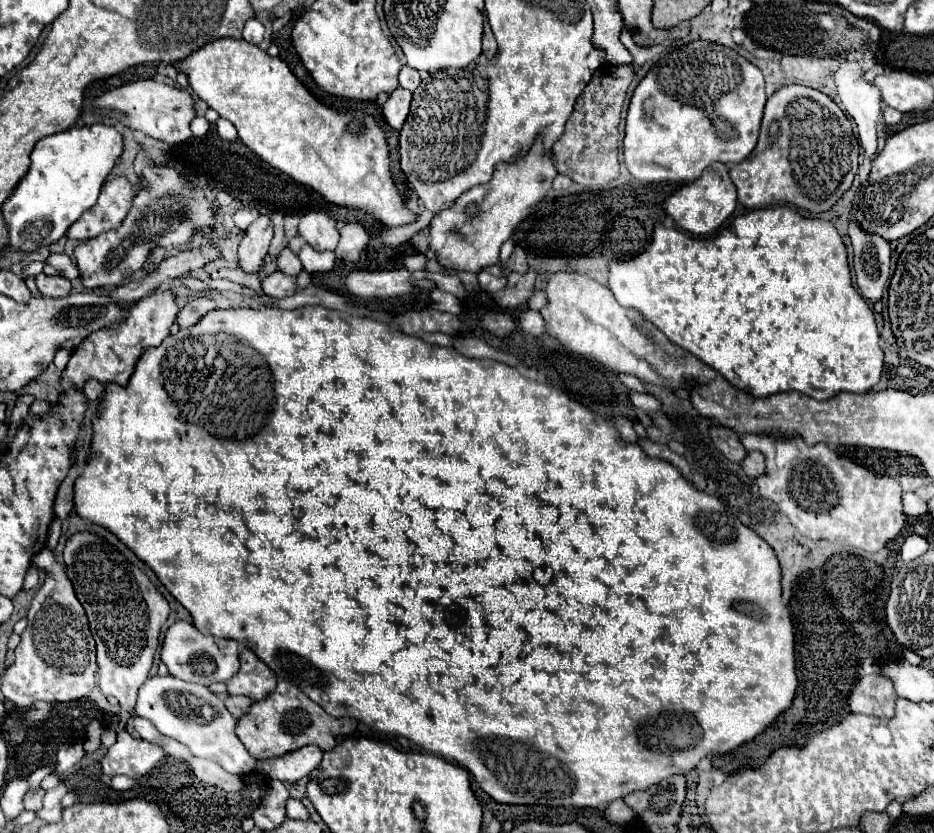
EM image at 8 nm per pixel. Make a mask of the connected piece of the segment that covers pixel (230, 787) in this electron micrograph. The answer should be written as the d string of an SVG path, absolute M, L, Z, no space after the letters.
M192 758L190 760L190 766L192 766L192 772L198 780L206 782L206 784L212 784L212 786L218 786L226 792L240 792L244 788L244 782L234 776L234 774L228 774L226 770L222 770L216 762L212 760L202 760L202 758Z

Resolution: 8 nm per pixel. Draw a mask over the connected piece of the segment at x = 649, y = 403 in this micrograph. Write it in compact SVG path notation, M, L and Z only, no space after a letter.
M630 390L630 400L634 402L634 406L642 408L644 412L650 412L650 410L660 410L660 404L656 398L648 396L648 394L642 394L642 392L636 392L636 390Z

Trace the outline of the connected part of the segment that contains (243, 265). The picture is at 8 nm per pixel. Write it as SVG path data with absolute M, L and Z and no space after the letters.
M260 216L246 232L238 248L240 270L254 274L264 266L264 256L268 254L268 246L272 240L272 224L268 216Z

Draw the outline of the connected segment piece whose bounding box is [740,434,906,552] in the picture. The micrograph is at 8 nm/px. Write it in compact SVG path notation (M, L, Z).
M742 434L740 436L746 450L760 450L766 456L766 474L756 478L760 494L778 504L778 508L790 518L790 522L812 540L828 540L866 552L878 552L892 538L896 538L904 526L902 514L902 486L896 478L876 476L868 468L852 462L846 456L838 456L826 444L808 446L798 434L786 440L786 454L776 454L776 440L766 434Z

